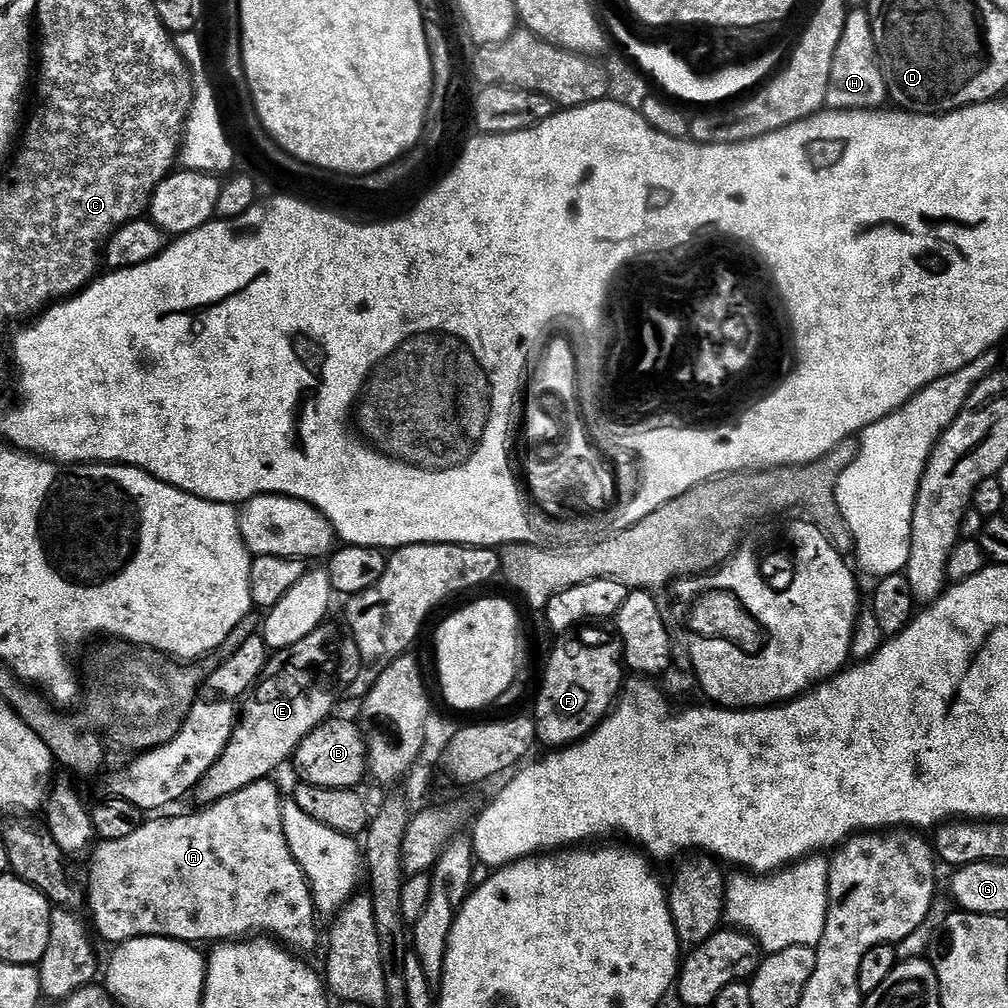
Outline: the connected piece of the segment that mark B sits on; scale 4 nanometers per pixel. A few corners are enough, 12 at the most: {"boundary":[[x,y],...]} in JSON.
{"boundary":[[325,720],[297,746],[303,783],[356,788],[366,776],[361,729]]}

